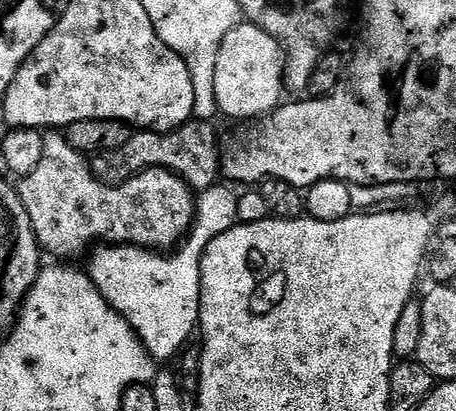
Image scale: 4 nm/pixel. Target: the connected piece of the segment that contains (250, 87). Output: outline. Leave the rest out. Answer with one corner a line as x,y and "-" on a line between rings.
237,23
232,26
216,46
211,58
213,61
210,92
221,114
225,113
226,116
240,121
236,123
248,123
271,113
281,104
278,49
278,43
272,36
256,25

